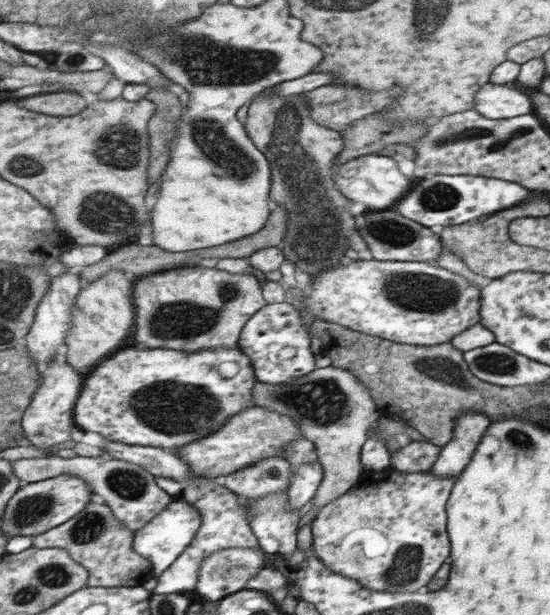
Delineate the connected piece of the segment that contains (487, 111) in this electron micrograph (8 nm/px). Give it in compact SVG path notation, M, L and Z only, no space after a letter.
M484 84L476 92L476 108L480 116L490 120L512 118L534 112L530 98L510 85Z

